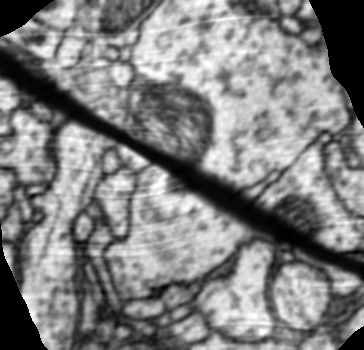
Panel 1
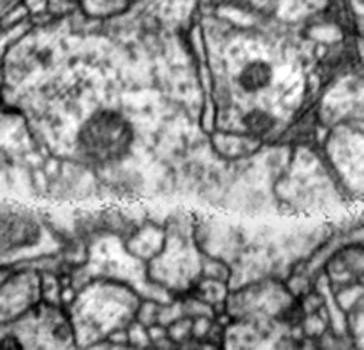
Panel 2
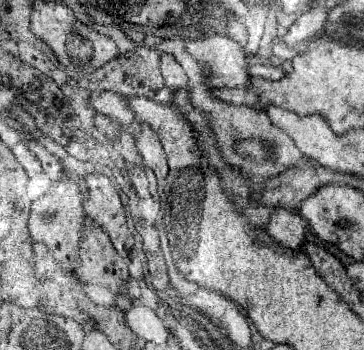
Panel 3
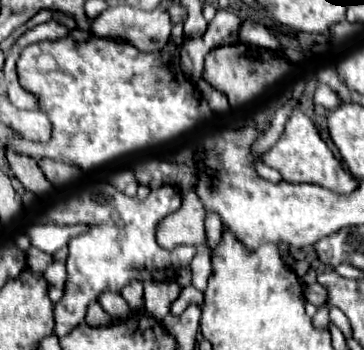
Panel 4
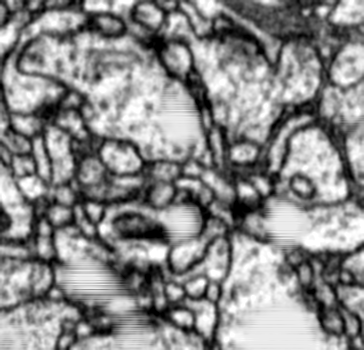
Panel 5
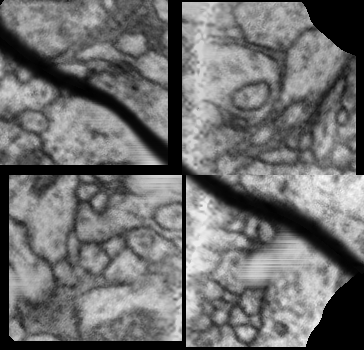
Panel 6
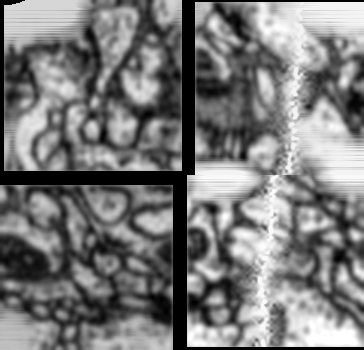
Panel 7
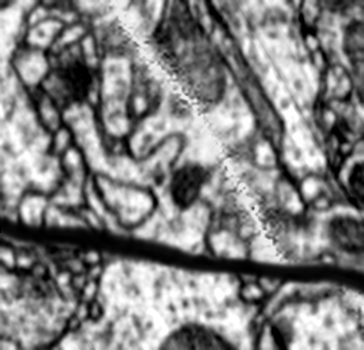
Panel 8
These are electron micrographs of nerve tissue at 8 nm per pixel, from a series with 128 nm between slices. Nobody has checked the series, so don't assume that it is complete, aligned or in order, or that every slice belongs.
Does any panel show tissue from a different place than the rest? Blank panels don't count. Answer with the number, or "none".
3

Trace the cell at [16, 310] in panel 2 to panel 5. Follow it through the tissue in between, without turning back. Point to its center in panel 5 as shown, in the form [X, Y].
[4, 284]

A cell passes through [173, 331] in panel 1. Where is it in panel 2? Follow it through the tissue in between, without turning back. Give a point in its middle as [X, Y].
[350, 265]

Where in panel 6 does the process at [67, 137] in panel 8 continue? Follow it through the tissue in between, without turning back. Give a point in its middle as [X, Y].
[92, 258]

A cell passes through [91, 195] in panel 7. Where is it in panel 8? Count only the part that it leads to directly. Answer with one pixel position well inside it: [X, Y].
[132, 206]

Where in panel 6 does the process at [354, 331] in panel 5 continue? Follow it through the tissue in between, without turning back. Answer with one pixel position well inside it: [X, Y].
[341, 155]

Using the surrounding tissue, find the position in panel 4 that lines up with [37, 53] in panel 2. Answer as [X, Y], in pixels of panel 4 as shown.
[53, 64]

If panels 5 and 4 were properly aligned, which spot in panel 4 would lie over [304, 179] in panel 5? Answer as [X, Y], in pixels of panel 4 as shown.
[293, 160]

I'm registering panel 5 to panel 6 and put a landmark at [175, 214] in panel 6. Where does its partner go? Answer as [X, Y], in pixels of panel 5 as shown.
[112, 190]

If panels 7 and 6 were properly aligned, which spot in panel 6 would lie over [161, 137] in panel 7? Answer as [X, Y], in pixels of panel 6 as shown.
[130, 145]

